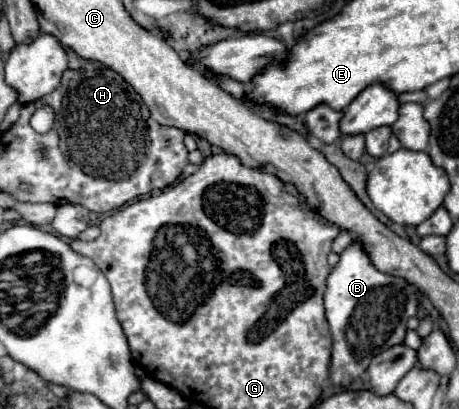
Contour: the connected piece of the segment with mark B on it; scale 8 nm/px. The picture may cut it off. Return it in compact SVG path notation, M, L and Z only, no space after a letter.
M353 242L343 254L339 264L331 270L325 290L325 312L333 338L329 380L335 386L349 386L359 378L371 358L385 348L401 344L405 338L405 324L417 314L415 286L407 280L379 272L359 242Z

